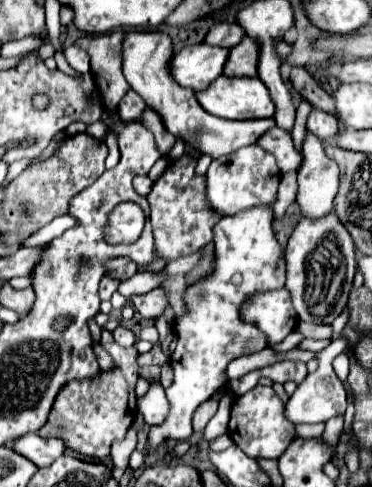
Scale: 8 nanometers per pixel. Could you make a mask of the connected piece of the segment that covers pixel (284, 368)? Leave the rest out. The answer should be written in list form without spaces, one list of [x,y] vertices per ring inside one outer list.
[[[278,361],[274,365],[256,369],[258,373],[258,381],[260,377],[268,377],[274,383],[286,383],[286,381],[294,381],[294,383],[302,383],[306,377],[306,365],[302,361]]]

